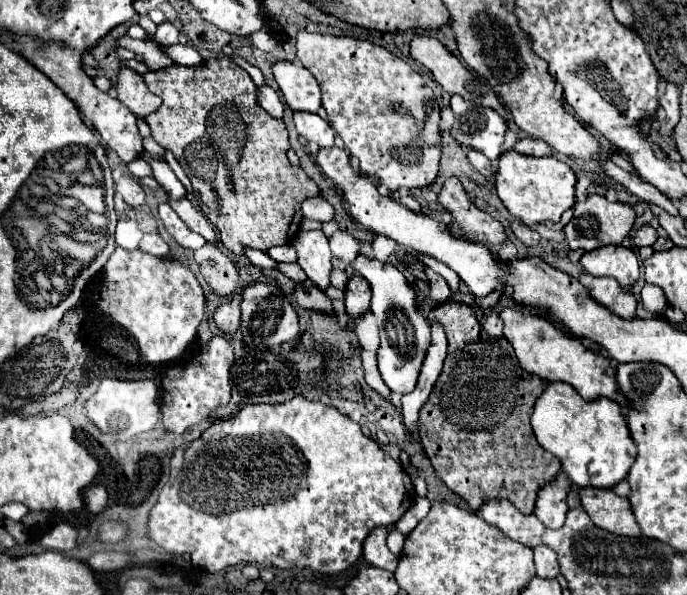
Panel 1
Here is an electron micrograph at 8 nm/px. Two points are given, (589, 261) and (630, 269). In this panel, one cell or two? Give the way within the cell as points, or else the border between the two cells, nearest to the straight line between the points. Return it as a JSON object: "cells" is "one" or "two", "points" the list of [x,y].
{"cells":"one","points":[[610,258]]}

